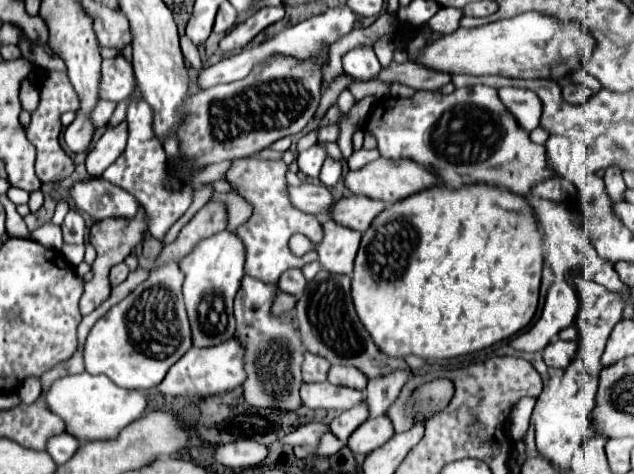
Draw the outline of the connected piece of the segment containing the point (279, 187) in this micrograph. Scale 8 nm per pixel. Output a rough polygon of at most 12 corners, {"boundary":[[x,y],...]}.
{"boundary":[[235,159],[225,179],[253,205],[235,233],[245,273],[277,283],[317,259],[287,245],[323,237],[319,219],[285,193],[283,161]]}

